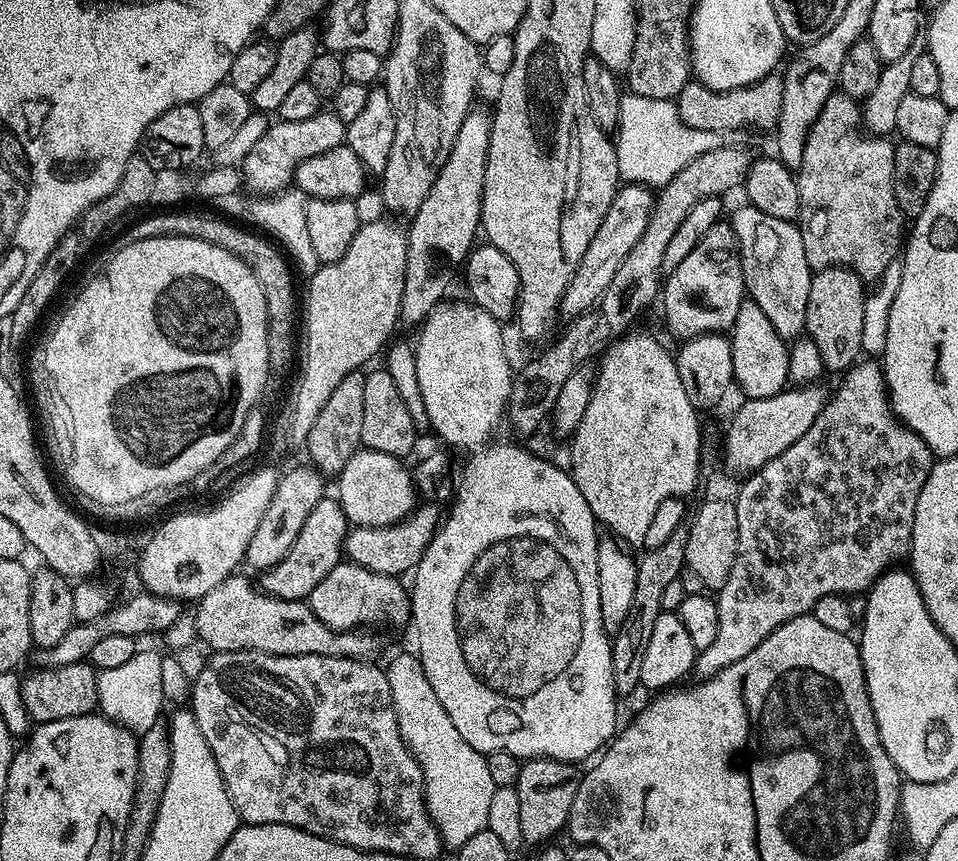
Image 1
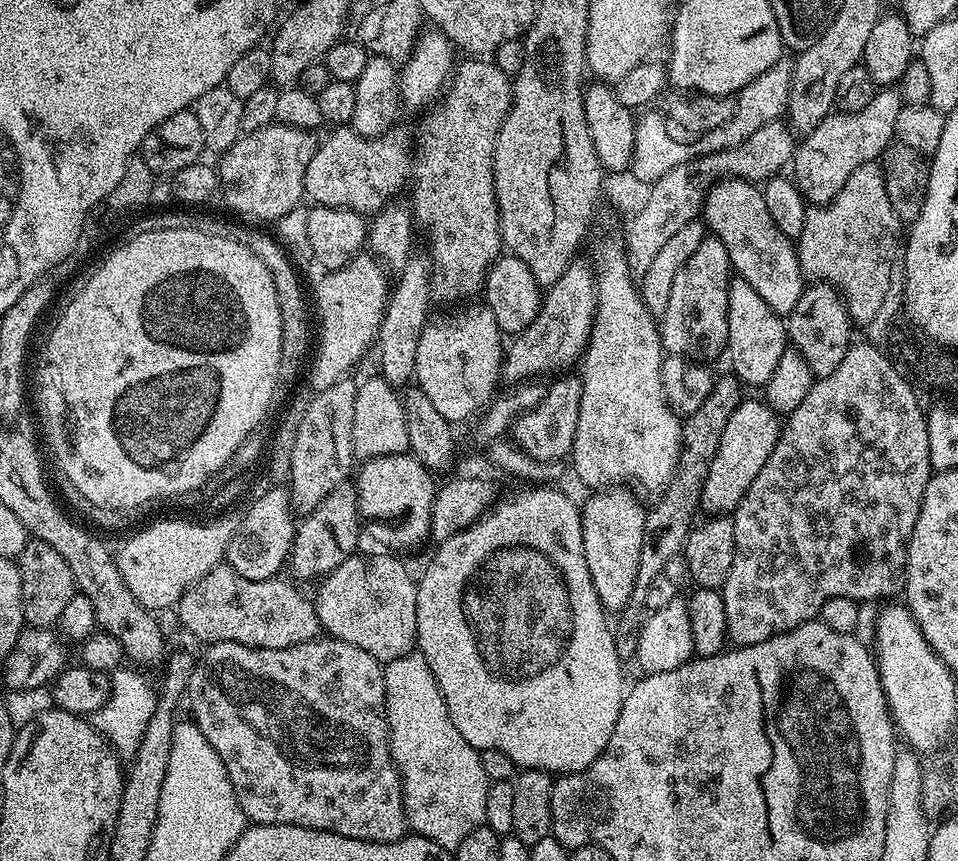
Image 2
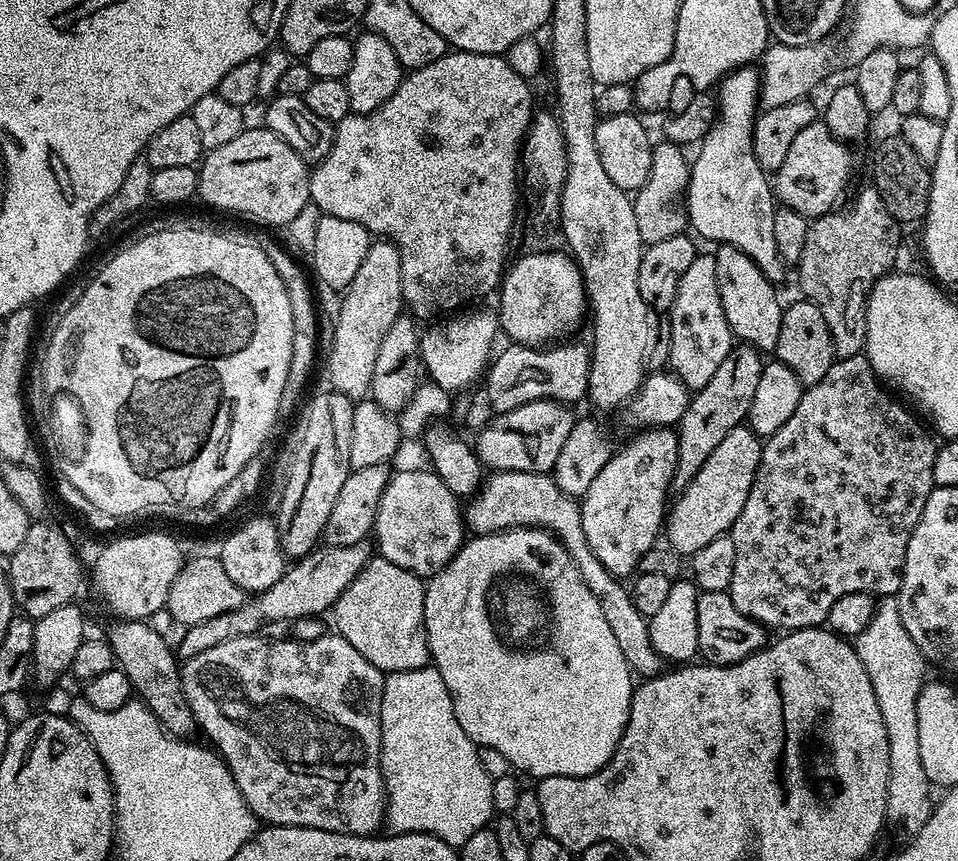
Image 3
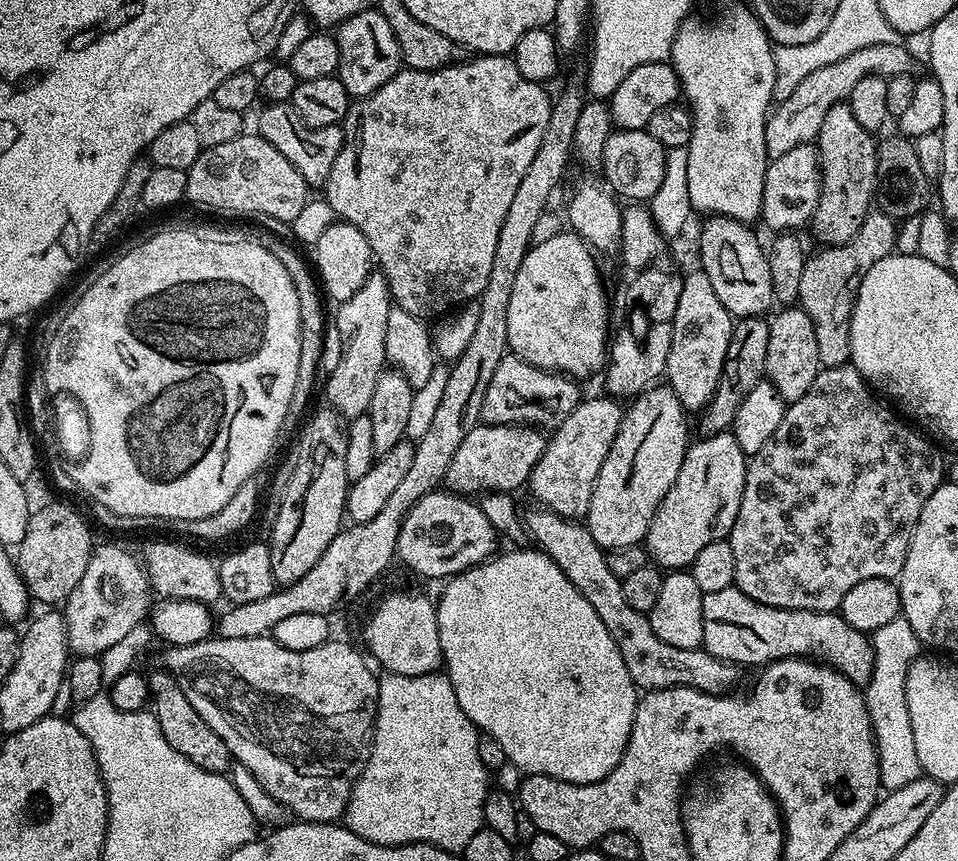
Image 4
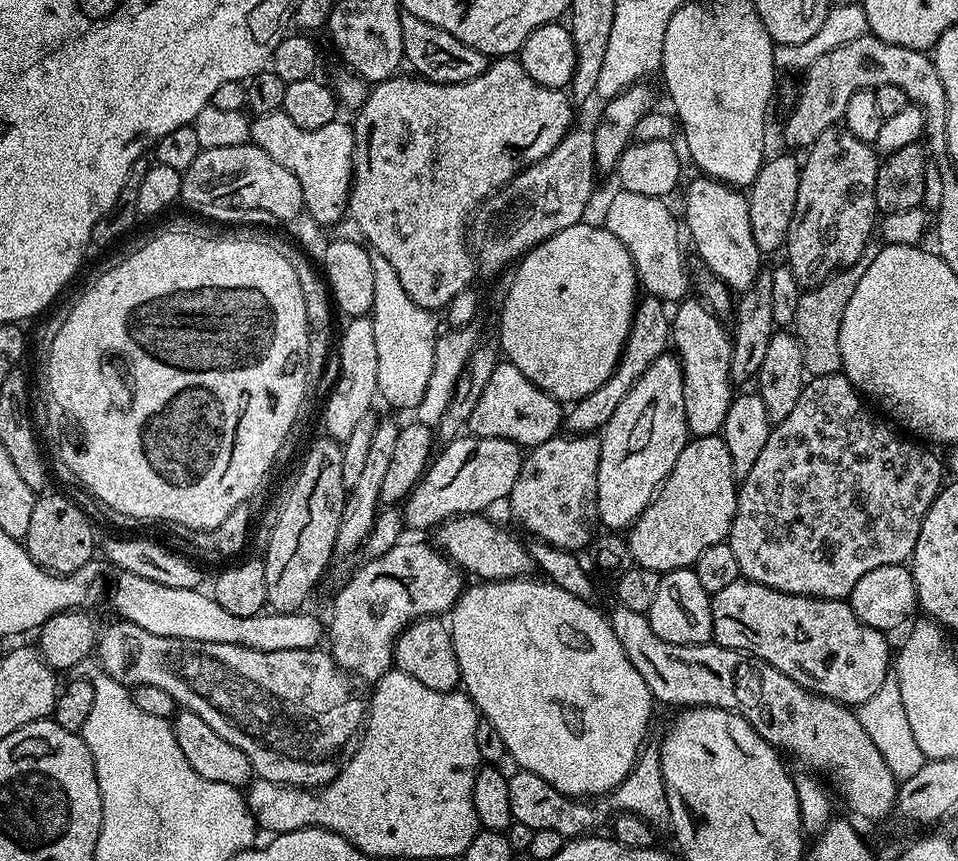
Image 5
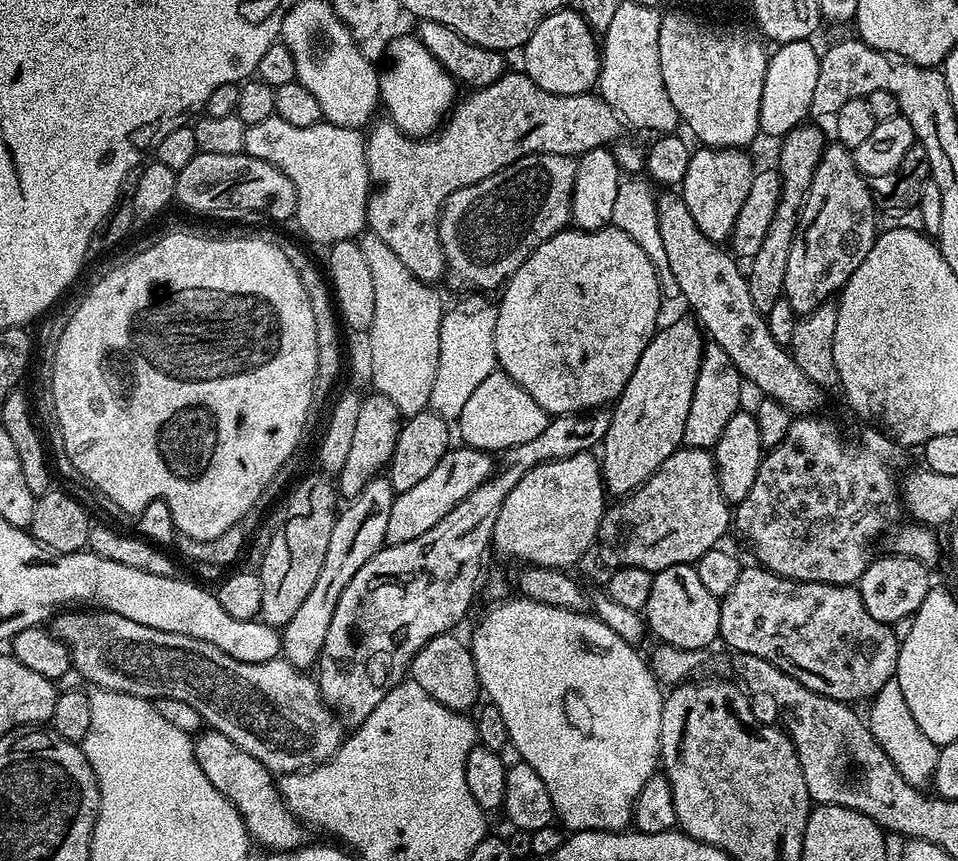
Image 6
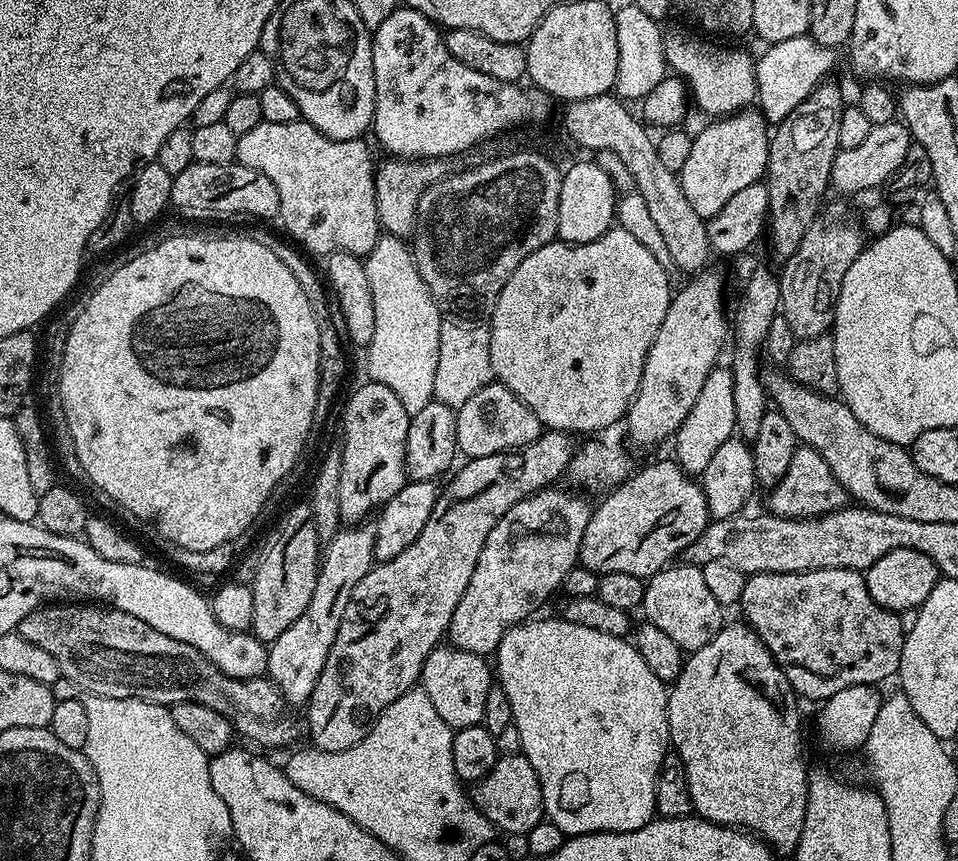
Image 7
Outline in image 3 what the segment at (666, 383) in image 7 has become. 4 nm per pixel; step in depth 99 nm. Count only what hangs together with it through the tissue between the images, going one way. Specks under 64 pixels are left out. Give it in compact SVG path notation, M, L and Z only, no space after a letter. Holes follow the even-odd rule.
M648 426L637 432L640 433L625 448L609 455L606 466L598 470L598 478L590 482L590 490L580 500L582 530L586 530L586 542L590 542L594 558L610 574L621 578L631 577L642 554L657 547L656 535L661 535L666 524L666 501L677 465L678 442L672 428Z

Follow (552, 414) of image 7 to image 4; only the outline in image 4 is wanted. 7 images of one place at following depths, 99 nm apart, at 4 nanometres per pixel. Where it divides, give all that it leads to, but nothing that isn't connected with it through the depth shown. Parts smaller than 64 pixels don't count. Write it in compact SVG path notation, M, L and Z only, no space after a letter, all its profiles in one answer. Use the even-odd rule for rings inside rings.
M563 230L557 236L533 243L518 278L514 278L514 294L510 294L510 306L506 310L506 334L511 355L530 362L547 372L559 372L573 378L592 376L605 367L610 356L610 328L608 332L608 296L600 281L597 257L575 232Z

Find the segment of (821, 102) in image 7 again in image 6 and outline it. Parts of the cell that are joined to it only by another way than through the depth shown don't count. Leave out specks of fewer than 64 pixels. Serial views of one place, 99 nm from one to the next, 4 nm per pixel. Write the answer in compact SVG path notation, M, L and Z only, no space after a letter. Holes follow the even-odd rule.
M803 122L790 130L779 141L780 145L780 197L778 210L774 210L774 219L766 230L766 239L762 242L758 254L750 257L752 269L747 269L748 285L750 286L750 299L758 310L767 313L774 302L778 302L784 295L786 282L786 266L790 262L790 246L794 242L794 234L798 226L798 218L802 206L806 202L806 194L810 190L810 182L814 182L814 170L818 170L818 162L822 158L826 147L824 132L815 128L811 122Z

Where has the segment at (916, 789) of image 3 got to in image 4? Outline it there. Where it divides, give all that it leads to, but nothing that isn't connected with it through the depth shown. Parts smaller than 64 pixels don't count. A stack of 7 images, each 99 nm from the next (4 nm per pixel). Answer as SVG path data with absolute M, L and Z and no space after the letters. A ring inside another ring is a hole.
M903 614L871 633L870 639L874 650L874 674L863 685L862 691L876 739L880 786L885 793L890 793L902 790L902 786L922 775L914 746L914 726L910 726L910 710L906 706L906 674L910 674L910 666L921 655L922 645L918 634L914 634L914 626L906 622Z

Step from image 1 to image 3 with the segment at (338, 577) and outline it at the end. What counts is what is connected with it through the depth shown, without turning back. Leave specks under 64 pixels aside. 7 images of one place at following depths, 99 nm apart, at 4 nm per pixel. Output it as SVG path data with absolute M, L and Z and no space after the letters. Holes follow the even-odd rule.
M383 558L369 559L367 568L363 568L358 578L354 578L354 582L342 590L330 609L330 617L336 623L335 635L346 638L346 642L350 642L350 646L354 646L354 650L366 658L366 662L385 674L429 667L428 635L424 625L425 587L425 581L410 570L402 570L402 566L394 566L394 562Z

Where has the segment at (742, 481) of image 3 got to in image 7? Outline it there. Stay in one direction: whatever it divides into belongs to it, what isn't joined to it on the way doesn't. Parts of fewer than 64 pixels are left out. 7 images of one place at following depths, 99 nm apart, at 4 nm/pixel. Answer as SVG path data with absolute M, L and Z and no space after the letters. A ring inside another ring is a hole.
M675 459L656 460L644 469L633 471L627 480L616 485L608 496L592 509L590 522L582 534L579 563L598 573L634 574L641 578L652 576L673 563L706 530L710 522L703 490Z

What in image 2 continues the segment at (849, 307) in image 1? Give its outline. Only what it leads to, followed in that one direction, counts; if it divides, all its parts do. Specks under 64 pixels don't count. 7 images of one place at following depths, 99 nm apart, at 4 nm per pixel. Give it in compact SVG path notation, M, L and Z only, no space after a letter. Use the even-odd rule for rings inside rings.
M812 282L805 287L802 298L798 298L798 306L786 317L788 329L788 343L806 358L806 366L810 366L813 377L819 378L831 374L846 358L848 345L853 343L854 325L848 317L848 308L844 304L844 297L831 284Z

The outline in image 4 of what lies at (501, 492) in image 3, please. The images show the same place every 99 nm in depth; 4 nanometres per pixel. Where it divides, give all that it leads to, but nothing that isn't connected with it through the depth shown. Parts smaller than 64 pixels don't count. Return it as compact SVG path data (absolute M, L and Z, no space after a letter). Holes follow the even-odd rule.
M532 506L522 517L527 535L535 541L541 552L545 552L559 566L562 574L566 574L582 598L594 606L598 618L602 618L606 630L610 630L610 638L614 638L614 646L618 646L618 654L622 654L622 662L626 662L626 670L637 689L693 688L720 694L737 687L736 679L741 672L737 665L714 658L703 647L670 646L670 642L662 642L662 638L654 634L647 615L626 603L620 580L610 571L605 549L594 542L587 526L575 520L567 520L565 516L554 514L543 506Z

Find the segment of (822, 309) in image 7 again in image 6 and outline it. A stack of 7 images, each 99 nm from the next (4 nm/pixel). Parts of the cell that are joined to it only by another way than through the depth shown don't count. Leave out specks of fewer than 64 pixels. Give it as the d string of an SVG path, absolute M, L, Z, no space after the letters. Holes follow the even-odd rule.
M832 142L825 147L822 158L818 162L818 170L814 170L814 182L810 182L810 190L806 194L806 202L800 211L798 218L798 226L794 234L794 242L790 246L790 262L786 266L786 282L784 283L783 299L787 300L788 304L794 309L797 317L807 316L818 306L829 303L843 288L844 283L850 278L850 274L854 274L854 270L858 270L858 266L862 266L862 262L866 258L866 254L870 254L870 250L874 246L878 235L878 227L876 228L876 204L872 201L872 192L868 189L869 181L856 168L856 163L852 157L851 151L845 148L839 142Z

